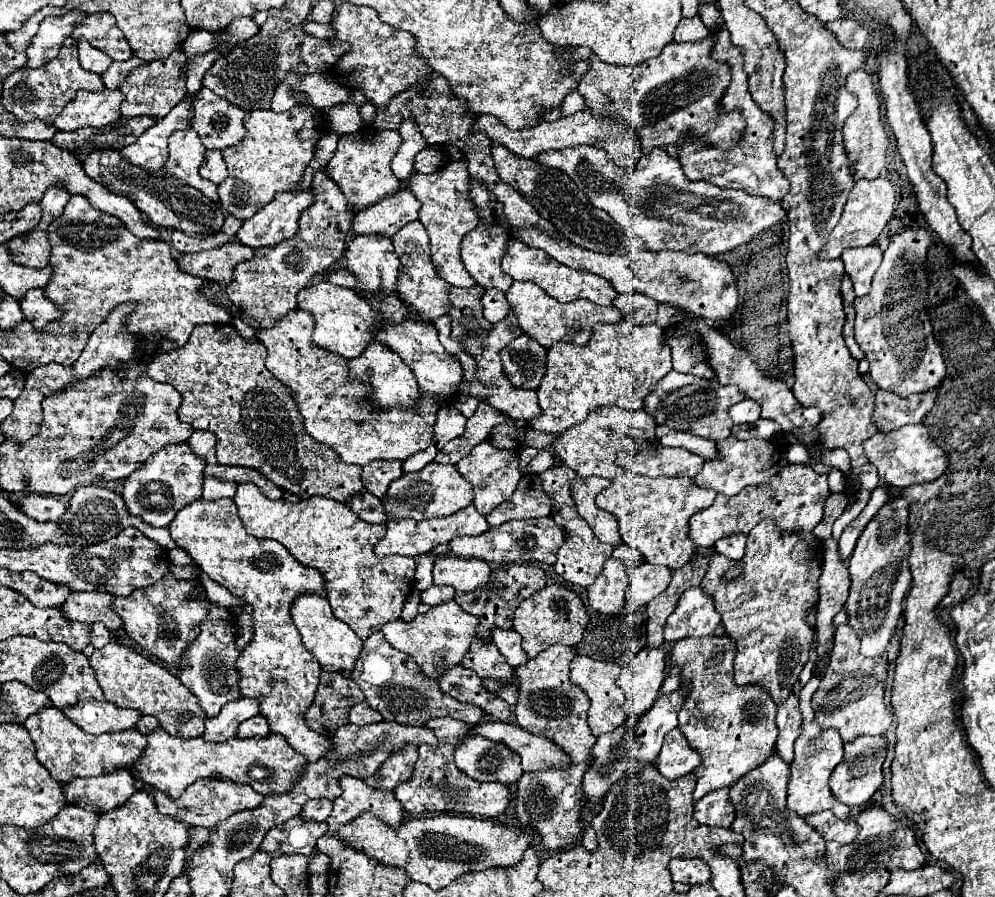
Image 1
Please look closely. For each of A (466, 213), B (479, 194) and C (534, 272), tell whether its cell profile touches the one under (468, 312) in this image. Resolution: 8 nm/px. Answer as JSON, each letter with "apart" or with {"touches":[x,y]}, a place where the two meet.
{"A":{"touches":[462,287]},"B":{"touches":[481,285]},"C":"apart"}

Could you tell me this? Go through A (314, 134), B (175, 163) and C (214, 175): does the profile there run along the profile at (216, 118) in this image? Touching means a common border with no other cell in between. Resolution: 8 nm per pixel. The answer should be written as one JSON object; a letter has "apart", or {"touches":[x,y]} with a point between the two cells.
{"A":{"touches":[242,139]},"B":{"touches":[199,138]},"C":{"touches":[215,149]}}

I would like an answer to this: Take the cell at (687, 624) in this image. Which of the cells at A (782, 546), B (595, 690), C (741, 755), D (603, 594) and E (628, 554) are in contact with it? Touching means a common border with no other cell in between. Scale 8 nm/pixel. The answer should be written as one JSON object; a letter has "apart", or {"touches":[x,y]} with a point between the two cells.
{"A":{"touches":[712,602]},"B":"apart","C":{"touches":[691,637]},"D":"apart","E":"apart"}

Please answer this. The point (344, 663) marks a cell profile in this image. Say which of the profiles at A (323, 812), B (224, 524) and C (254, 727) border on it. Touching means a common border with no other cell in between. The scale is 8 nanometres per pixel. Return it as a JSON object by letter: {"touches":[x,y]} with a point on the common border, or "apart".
{"A":"apart","B":{"touches":[297,628]},"C":"apart"}

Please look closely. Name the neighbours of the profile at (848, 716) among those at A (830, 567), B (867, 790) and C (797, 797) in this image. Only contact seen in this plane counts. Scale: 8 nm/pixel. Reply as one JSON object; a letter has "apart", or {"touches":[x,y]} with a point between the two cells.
{"A":{"touches":[832,641]},"B":{"touches":[862,735]},"C":{"touches":[816,721]}}

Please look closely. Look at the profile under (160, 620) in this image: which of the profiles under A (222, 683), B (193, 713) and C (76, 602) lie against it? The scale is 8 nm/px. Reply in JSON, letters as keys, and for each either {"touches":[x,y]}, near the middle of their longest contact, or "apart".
{"A":{"touches":[196,637]},"B":{"touches":[151,657]},"C":{"touches":[117,614]}}

